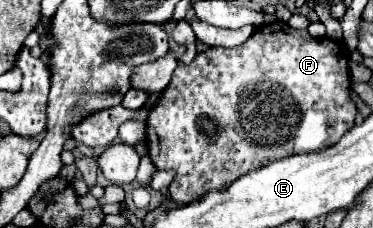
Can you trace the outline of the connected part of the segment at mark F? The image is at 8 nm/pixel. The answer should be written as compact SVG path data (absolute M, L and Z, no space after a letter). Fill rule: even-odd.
M278 20L278 22L256 28L252 32L252 36L240 46L208 48L208 50L196 54L196 58L190 66L178 64L168 88L164 90L162 102L150 110L150 116L146 122L146 136L148 136L146 144L148 144L148 156L152 158L156 170L176 170L178 172L174 182L168 186L170 198L178 204L188 204L212 188L222 188L222 186L232 184L232 180L238 180L240 176L244 176L250 170L262 168L270 162L282 160L286 156L316 152L316 150L324 150L324 148L336 144L336 140L340 140L344 136L344 132L348 132L348 128L354 126L354 118L356 118L356 104L350 96L350 50L346 48L346 44L342 40L330 40L330 38L316 40L308 34L308 30L294 30L286 22Z

